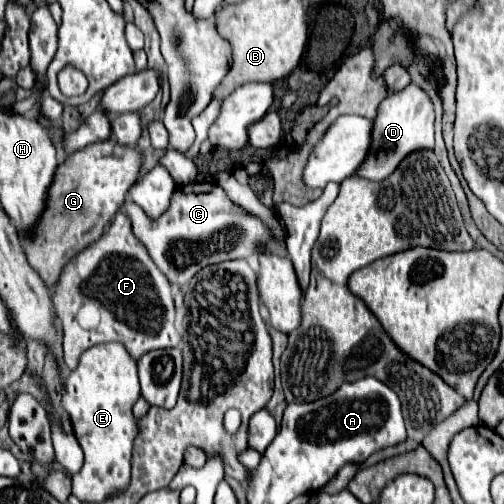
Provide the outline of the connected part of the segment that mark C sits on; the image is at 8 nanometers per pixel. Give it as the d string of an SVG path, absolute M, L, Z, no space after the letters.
M190 182L178 186L168 210L158 218L150 218L132 200L122 204L122 212L130 218L134 236L144 244L154 264L162 270L168 282L178 288L184 288L204 266L256 254L256 250L270 238L268 228L256 216L232 204L224 190L212 182Z

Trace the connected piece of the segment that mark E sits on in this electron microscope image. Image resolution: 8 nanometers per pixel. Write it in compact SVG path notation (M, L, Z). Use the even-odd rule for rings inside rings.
M106 342L106 344L92 346L80 356L78 368L68 374L64 386L66 390L62 394L62 406L70 414L74 436L78 438L84 450L84 466L78 474L72 476L72 494L80 500L90 500L90 502L106 500L110 492L120 492L130 482L130 456L132 456L134 436L138 432L134 428L136 418L132 416L132 406L140 398L136 360L118 342Z

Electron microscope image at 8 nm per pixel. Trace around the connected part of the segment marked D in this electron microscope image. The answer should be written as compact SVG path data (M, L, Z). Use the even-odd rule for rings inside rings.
M408 84L402 92L394 92L380 102L378 114L372 122L370 152L354 174L366 180L384 180L408 154L424 148L434 148L434 108L430 98L418 86Z

